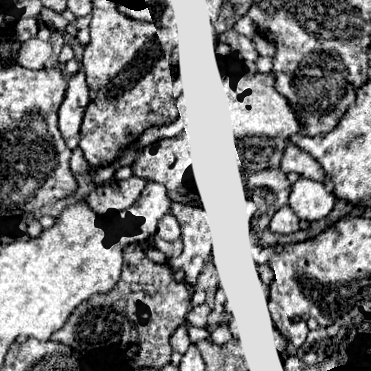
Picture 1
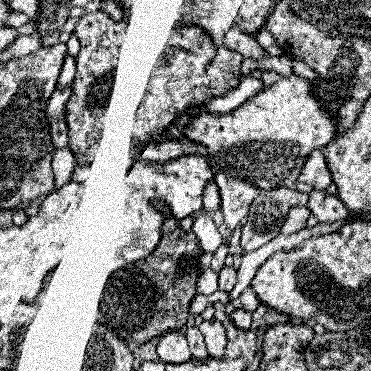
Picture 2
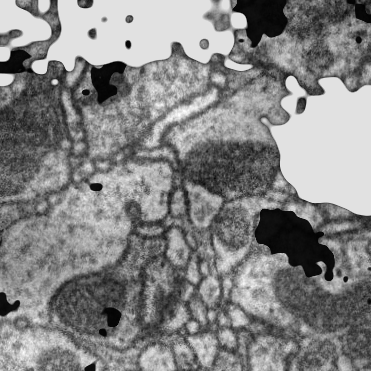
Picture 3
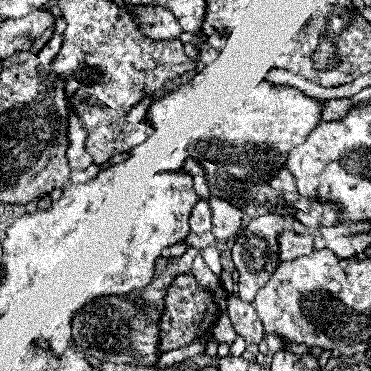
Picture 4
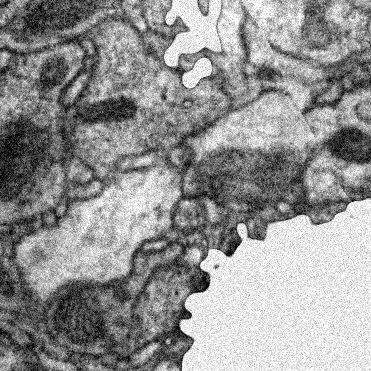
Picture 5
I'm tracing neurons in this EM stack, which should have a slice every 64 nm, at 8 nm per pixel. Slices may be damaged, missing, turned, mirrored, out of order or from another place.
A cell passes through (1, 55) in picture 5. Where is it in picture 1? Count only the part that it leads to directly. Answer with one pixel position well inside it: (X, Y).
(34, 55)

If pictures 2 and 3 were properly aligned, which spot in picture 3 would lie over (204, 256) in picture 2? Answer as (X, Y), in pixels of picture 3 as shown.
(179, 266)

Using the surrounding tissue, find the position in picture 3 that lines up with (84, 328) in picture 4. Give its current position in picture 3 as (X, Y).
(56, 306)

